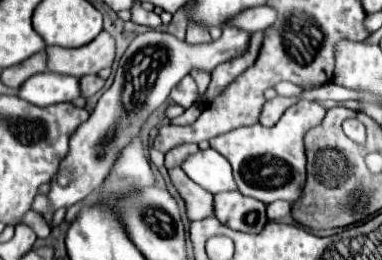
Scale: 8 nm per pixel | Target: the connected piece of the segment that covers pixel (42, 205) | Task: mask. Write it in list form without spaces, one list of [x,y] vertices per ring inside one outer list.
[[[38,194],[32,203],[32,210],[40,213],[40,214],[46,214],[46,220],[48,221],[47,223],[50,225],[52,228],[52,218],[54,215],[54,212],[51,213],[50,210],[50,204],[48,202],[48,198],[44,194]]]

